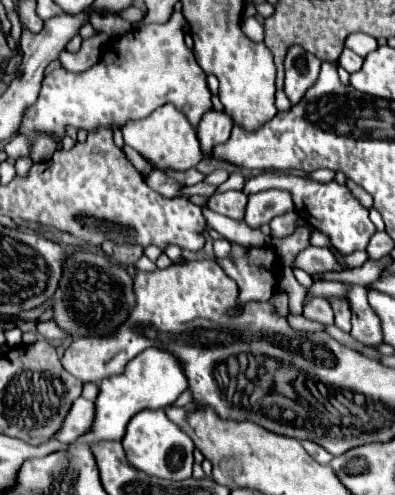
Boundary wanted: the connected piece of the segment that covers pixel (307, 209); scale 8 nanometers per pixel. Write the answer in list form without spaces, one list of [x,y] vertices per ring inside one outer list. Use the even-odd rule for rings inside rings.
[[[265,170],[259,176],[249,179],[245,185],[243,192],[247,196],[257,192],[269,190],[269,188],[281,188],[281,190],[289,190],[295,202],[295,210],[297,214],[309,222],[315,230],[321,230],[323,234],[327,234],[331,238],[331,244],[341,250],[343,254],[351,254],[355,250],[365,250],[369,238],[375,232],[373,222],[369,220],[369,212],[359,204],[359,200],[349,192],[347,186],[339,186],[337,182],[329,182],[329,184],[319,184],[307,178],[299,178],[299,176],[279,176],[273,170]]]

